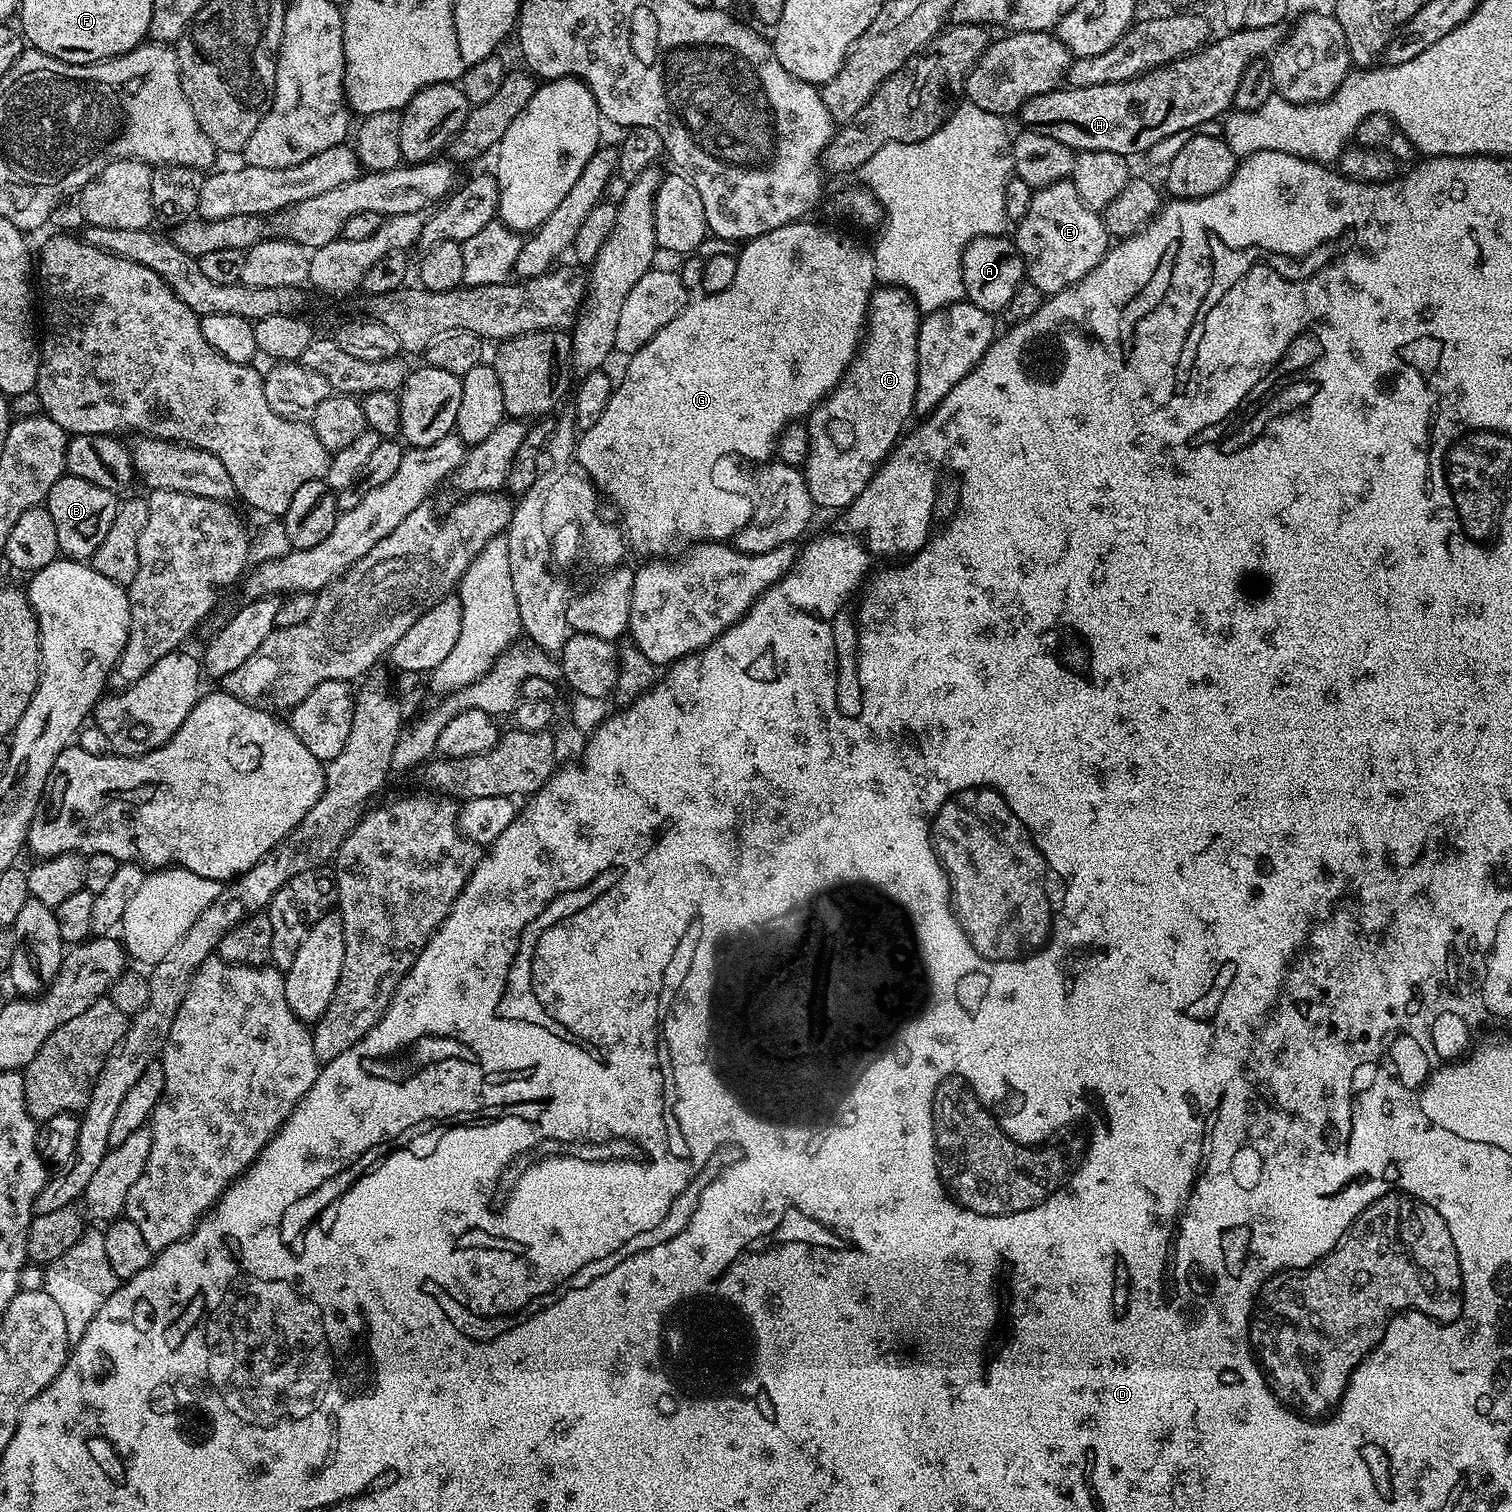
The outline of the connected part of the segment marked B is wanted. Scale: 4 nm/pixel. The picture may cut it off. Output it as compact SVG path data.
M65 474L50 486L46 507L50 518L54 518L54 531L58 534L61 553L69 560L88 562L114 523L118 496L102 486L94 486L94 482L86 482L86 478Z

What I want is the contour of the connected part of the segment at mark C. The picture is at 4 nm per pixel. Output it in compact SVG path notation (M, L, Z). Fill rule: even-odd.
M880 286L873 291L872 299L868 302L866 331L860 341L859 348L856 350L856 356L852 359L852 364L849 366L847 372L844 373L843 380L806 417L808 433L810 434L810 454L806 458L804 465L802 465L802 471L806 486L810 490L810 498L817 509L836 508L835 510L843 510L850 507L862 494L862 490L866 490L866 486L870 482L872 475L880 469L880 465L883 464L888 453L896 447L898 441L901 439L902 433L905 431L905 429L903 430L904 423L907 422L908 415L911 417L914 412L914 398L916 397L916 387L918 386L918 346L916 345L916 335L920 333L921 319L922 313L916 306L916 300L905 288Z

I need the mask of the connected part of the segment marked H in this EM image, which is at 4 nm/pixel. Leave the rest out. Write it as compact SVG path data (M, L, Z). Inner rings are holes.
M1284 24L1261 28L1242 27L1223 34L1225 36L1221 40L1213 39L1199 52L1191 52L1181 60L1174 60L1153 72L1143 72L1133 80L1085 88L1061 86L1053 92L1038 94L1021 106L1018 119L1024 123L1021 125L1025 129L1050 134L1050 138L1058 138L1062 146L1070 146L1077 153L1106 150L1110 154L1129 158L1135 158L1139 152L1140 155L1146 154L1155 144L1162 142L1162 138L1169 138L1187 128L1195 130L1202 122L1223 117L1232 108L1232 99L1238 90L1238 82L1242 82L1242 74L1246 74L1246 66L1256 60L1271 57L1277 46L1284 41L1286 28Z

